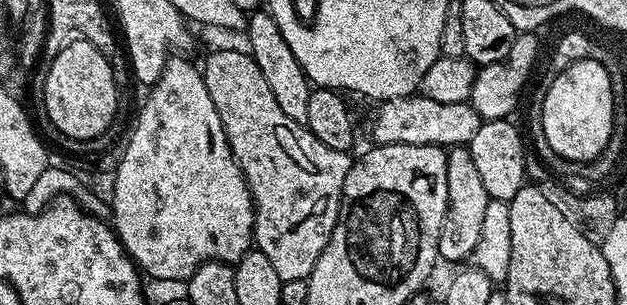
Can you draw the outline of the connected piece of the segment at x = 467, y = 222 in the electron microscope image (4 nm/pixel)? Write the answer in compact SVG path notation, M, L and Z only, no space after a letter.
M454 146L448 149L447 158L447 210L445 221L439 234L438 257L445 260L465 260L476 253L479 238L485 232L485 219L490 198L483 182L479 178L479 170L471 159L468 147Z

